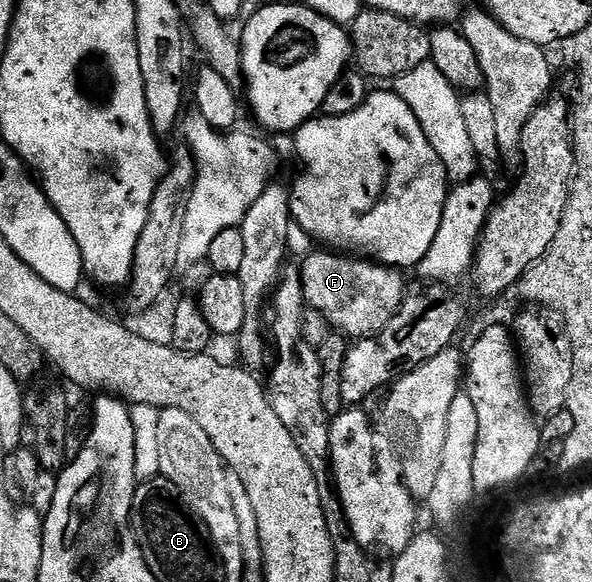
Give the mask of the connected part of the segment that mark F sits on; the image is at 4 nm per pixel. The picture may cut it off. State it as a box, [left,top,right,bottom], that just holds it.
[300,249,408,341]

